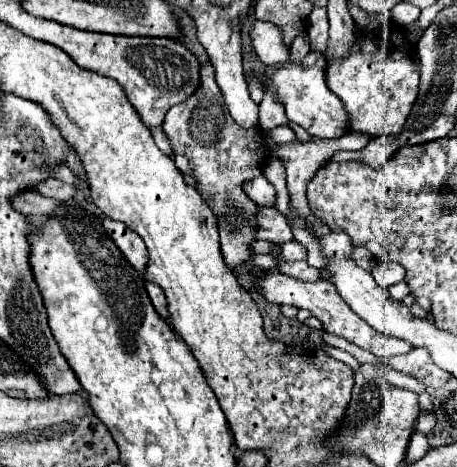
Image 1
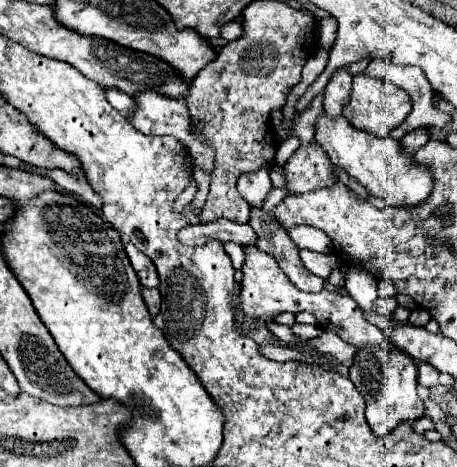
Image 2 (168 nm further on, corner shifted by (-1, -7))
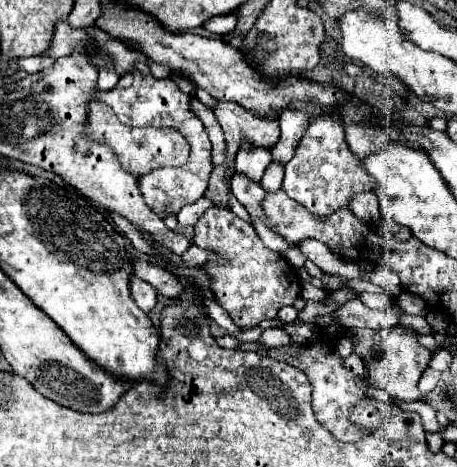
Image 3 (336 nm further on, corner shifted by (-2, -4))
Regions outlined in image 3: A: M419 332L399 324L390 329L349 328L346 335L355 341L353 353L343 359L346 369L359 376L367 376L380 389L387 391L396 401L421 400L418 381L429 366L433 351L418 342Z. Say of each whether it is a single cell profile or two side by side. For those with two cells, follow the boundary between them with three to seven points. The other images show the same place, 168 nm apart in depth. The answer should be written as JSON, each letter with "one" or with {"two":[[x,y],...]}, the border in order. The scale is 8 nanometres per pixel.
{"A":{"two":[[353,353],[355,352],[363,360],[367,375]]}}

